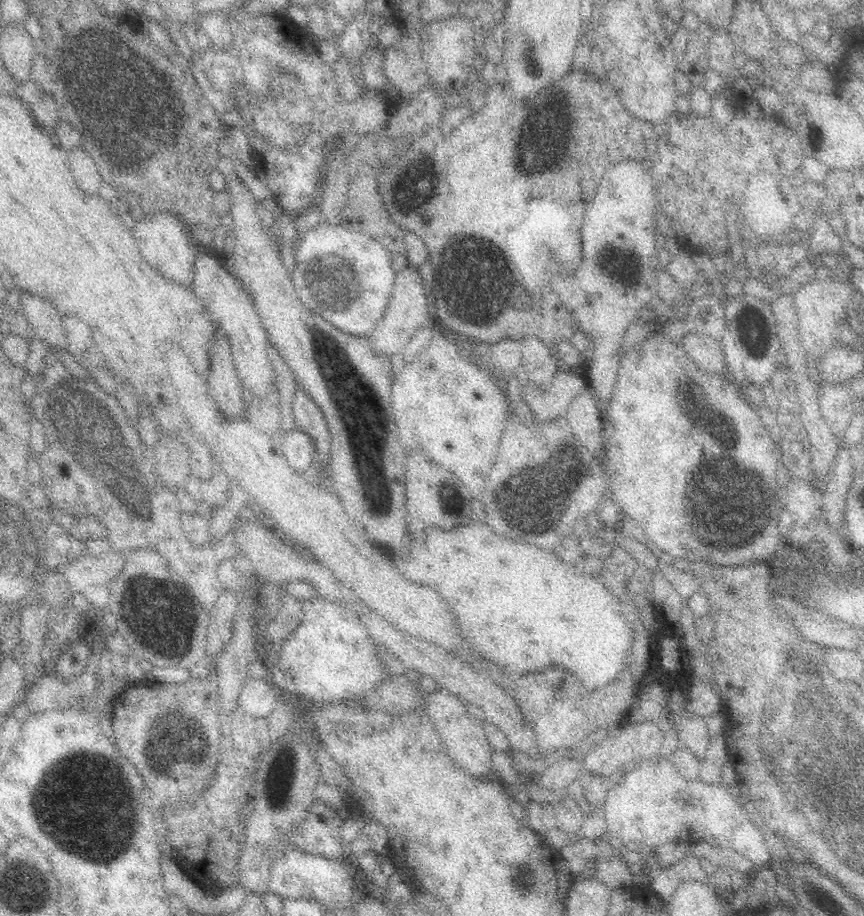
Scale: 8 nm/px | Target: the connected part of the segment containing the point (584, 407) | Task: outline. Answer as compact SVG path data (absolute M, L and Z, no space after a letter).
M586 394L572 400L568 412L566 412L568 426L572 432L586 444L588 450L592 450L596 456L602 456L602 440L600 440L600 410L596 406L596 400Z

